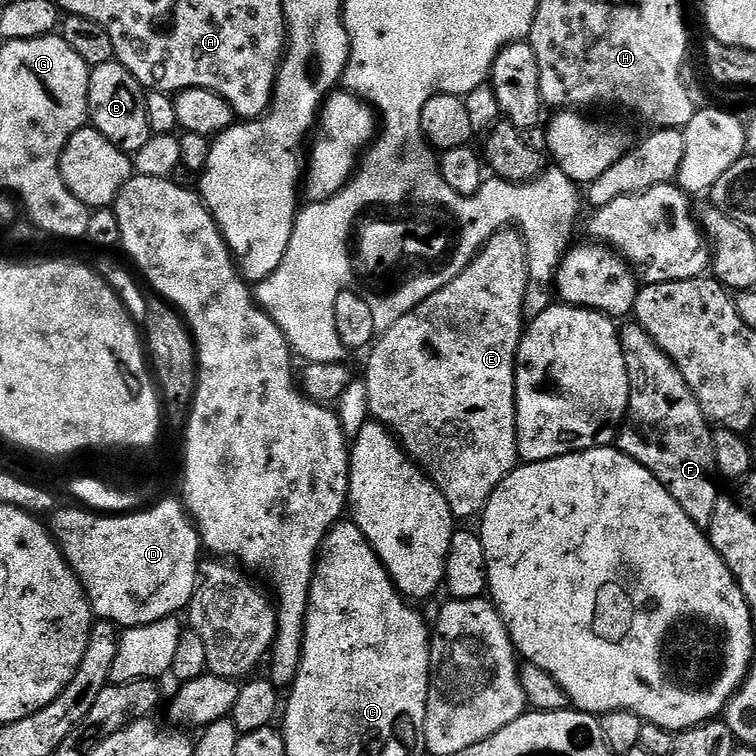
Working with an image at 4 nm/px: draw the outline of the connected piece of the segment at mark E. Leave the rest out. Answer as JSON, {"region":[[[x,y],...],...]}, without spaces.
{"region":[[[515,227],[501,228],[495,232],[484,247],[458,274],[456,280],[451,280],[442,290],[430,294],[414,310],[410,310],[394,326],[379,333],[378,339],[371,345],[368,356],[368,369],[364,372],[362,383],[368,399],[368,411],[371,419],[377,424],[383,424],[400,442],[401,448],[420,465],[421,472],[438,486],[442,498],[450,506],[453,517],[457,521],[479,517],[494,490],[518,466],[518,453],[516,451],[516,352],[520,348],[520,338],[524,334],[526,321],[523,316],[523,302],[527,286],[527,258],[524,246],[524,237]]]}

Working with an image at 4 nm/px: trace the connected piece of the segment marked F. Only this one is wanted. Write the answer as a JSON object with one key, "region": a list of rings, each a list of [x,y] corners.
{"region":[[[635,322],[619,329],[622,354],[626,358],[626,374],[630,382],[628,412],[618,433],[618,447],[634,462],[646,466],[658,482],[686,510],[686,514],[702,530],[712,522],[716,509],[716,459],[712,445],[713,429],[702,414],[686,378],[674,362]]]}

